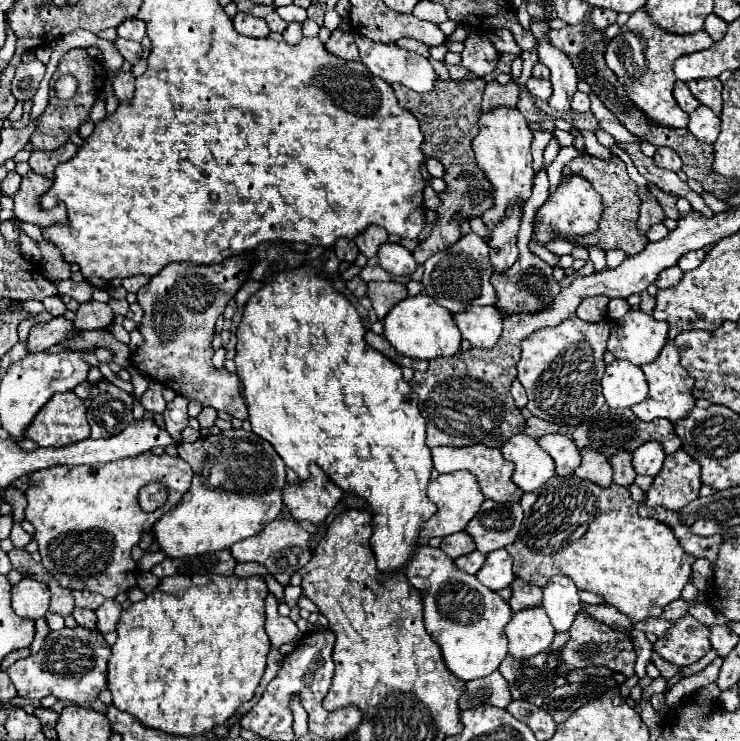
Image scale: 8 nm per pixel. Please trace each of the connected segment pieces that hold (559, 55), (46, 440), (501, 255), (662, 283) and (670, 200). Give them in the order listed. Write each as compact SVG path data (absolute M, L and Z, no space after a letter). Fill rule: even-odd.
M530 22L530 30L538 40L538 60L550 68L550 82L552 82L552 96L548 100L548 104L556 110L568 112L570 110L570 100L572 94L576 92L576 70L568 58L568 54L564 54L560 48L552 46L548 40L548 32L550 32L550 24L548 22Z
M60 392L54 394L42 410L36 414L36 418L26 428L24 438L34 440L38 446L68 446L80 440L90 438L90 426L86 422L86 406L74 392Z
M516 202L512 208L506 212L504 220L496 224L492 230L492 236L488 240L490 246L490 262L494 268L494 274L506 272L516 260L518 260L518 248L516 248L516 234L520 228L520 218L522 218L522 204Z
M672 266L672 268L668 268L668 270L662 270L660 274L658 274L658 278L656 278L656 286L660 288L660 290L664 290L664 288L672 288L674 284L678 284L678 280L682 278L682 270L678 268L678 266Z
M648 186L648 188L650 188L650 192L658 198L658 202L660 202L660 206L664 208L666 216L672 218L672 220L678 220L680 214L678 214L678 210L676 210L676 198L670 196L670 194L664 194L664 192L660 192L660 190L656 190L654 186Z

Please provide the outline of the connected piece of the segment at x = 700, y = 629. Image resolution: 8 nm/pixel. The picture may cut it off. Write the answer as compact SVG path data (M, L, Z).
M686 614L678 618L662 638L658 638L654 650L676 666L690 666L710 650L708 626Z

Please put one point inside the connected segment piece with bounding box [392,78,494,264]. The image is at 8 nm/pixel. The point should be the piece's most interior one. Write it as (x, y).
(448, 115)

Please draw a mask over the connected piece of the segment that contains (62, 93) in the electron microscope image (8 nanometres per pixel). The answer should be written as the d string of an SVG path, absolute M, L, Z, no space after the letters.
M64 76L64 78L58 78L56 80L56 96L58 98L68 100L68 98L72 98L74 92L76 92L76 78Z

